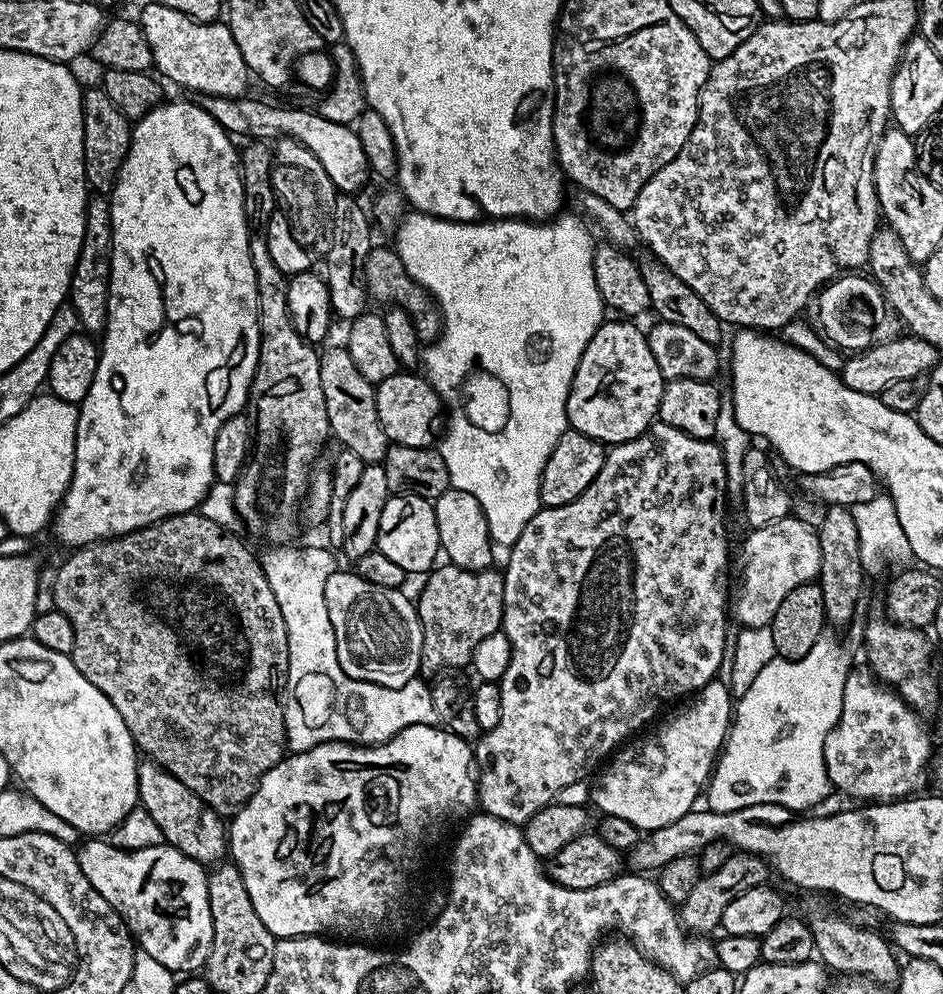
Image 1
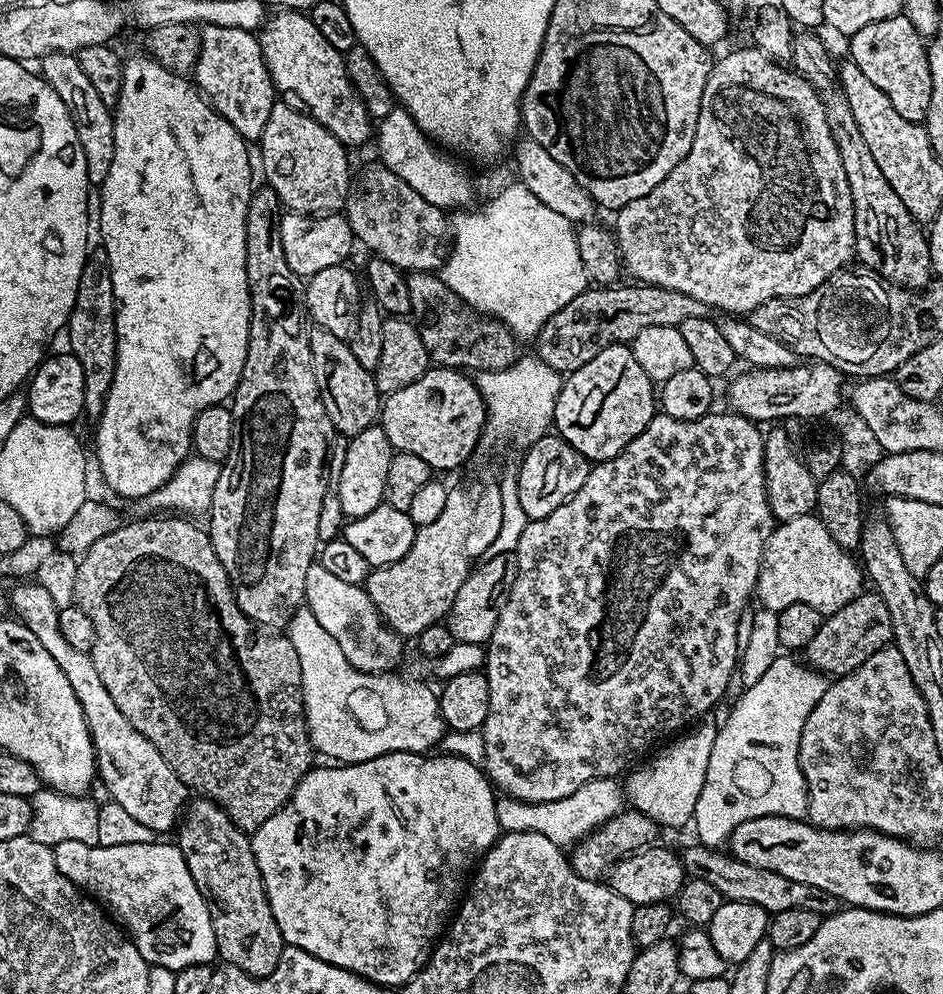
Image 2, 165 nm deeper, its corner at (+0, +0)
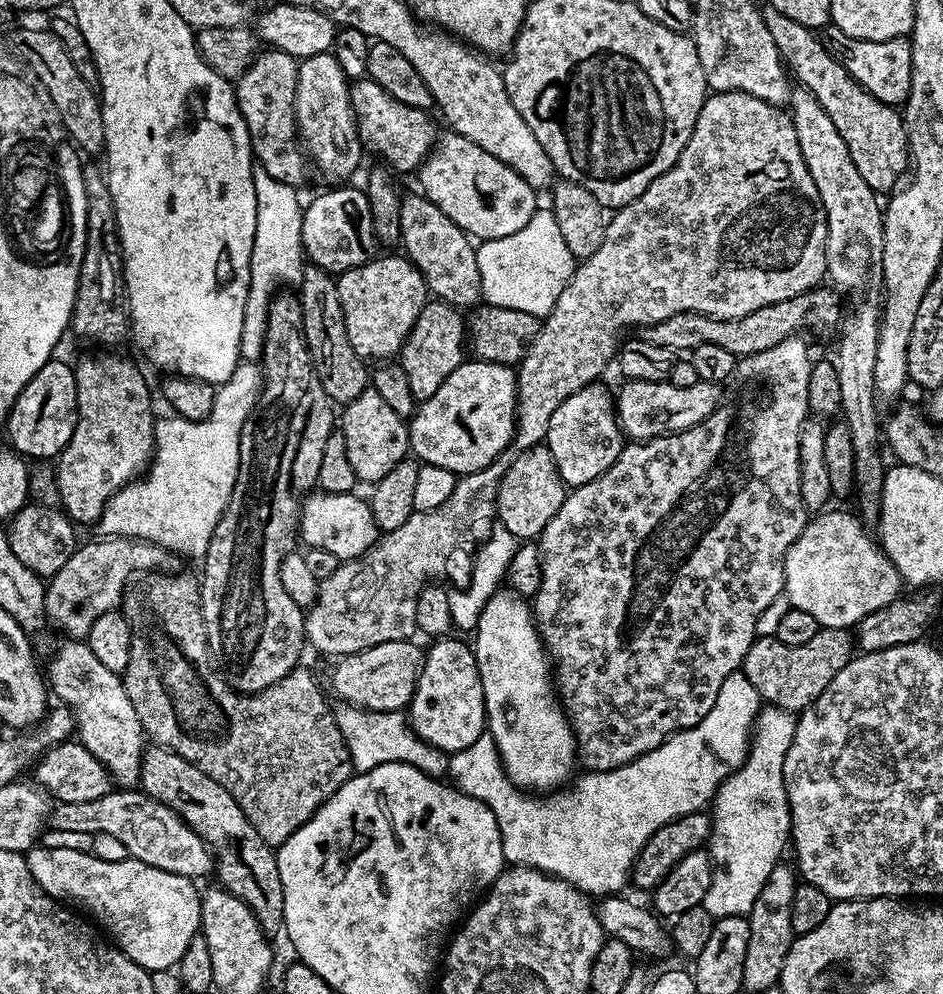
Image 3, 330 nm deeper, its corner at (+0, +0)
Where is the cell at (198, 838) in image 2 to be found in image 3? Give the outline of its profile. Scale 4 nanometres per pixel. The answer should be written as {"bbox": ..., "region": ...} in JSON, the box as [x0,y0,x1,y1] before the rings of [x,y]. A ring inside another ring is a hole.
{"bbox":[139,746,284,933],"region":[[[148,746],[144,749],[140,767],[139,787],[150,798],[170,806],[202,838],[202,842],[212,853],[214,876],[227,890],[237,896],[256,915],[265,933],[280,932],[284,927],[284,895],[282,878],[278,874],[276,853],[258,835],[258,830],[250,826],[250,818],[238,806],[238,802],[214,778],[202,774],[198,766],[186,762],[169,748]]]}

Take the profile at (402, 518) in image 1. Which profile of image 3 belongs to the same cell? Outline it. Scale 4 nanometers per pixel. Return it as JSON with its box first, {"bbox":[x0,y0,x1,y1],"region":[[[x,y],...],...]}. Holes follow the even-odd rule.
{"bbox":[299,491,378,562],"region":[[[313,491],[300,506],[299,539],[303,543],[305,540],[308,548],[330,550],[330,554],[334,554],[342,562],[365,556],[376,545],[378,529],[367,499],[359,500],[358,497],[351,492],[330,494]]]}

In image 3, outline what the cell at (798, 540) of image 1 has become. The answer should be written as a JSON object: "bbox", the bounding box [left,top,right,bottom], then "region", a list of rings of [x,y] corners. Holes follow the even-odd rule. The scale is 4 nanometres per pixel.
{"bbox":[784,510,902,628],"region":[[[824,510],[813,515],[808,525],[798,534],[784,559],[784,591],[791,607],[806,610],[820,623],[821,628],[847,628],[860,623],[866,614],[882,610],[901,595],[902,581],[898,570],[884,555],[879,543],[868,537],[869,529],[862,523],[859,515],[848,512]]]}

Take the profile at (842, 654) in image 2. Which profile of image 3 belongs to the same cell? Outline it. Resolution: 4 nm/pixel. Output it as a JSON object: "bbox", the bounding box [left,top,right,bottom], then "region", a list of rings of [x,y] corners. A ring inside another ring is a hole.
{"bbox":[741,628,854,714],"region":[[[821,628],[818,634],[814,634],[810,641],[801,646],[788,646],[775,636],[759,636],[747,651],[746,658],[741,664],[741,671],[744,671],[765,703],[798,714],[825,692],[834,675],[838,674],[838,670],[842,670],[842,666],[848,664],[853,655],[854,636],[847,628]]]}

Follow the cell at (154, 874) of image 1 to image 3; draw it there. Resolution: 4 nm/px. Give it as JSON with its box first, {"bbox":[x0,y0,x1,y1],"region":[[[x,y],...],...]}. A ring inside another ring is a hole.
{"bbox":[26,846,200,972],"region":[[[37,846],[26,855],[34,882],[47,896],[81,904],[85,913],[92,912],[91,919],[111,937],[115,947],[147,972],[175,969],[190,946],[190,938],[200,932],[200,892],[189,877],[131,858],[106,862],[82,850]]]}

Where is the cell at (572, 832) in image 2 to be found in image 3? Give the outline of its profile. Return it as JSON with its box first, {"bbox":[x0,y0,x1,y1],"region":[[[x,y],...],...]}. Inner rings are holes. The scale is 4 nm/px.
{"bbox":[446,671,762,898],"region":[[[744,671],[730,674],[730,678],[726,678],[726,682],[722,682],[722,690],[718,690],[718,698],[714,702],[714,706],[710,706],[710,714],[706,714],[706,718],[702,718],[702,722],[698,722],[692,728],[684,728],[680,732],[674,733],[669,740],[662,741],[657,748],[650,750],[646,754],[642,754],[636,760],[631,760],[629,764],[623,764],[614,770],[606,770],[605,772],[585,771],[583,773],[584,777],[580,781],[577,779],[567,790],[553,790],[545,796],[540,794],[531,796],[527,791],[517,788],[512,783],[511,778],[504,772],[503,764],[500,763],[500,751],[496,749],[496,744],[492,741],[492,737],[487,734],[480,736],[474,742],[470,742],[470,746],[466,746],[466,750],[458,750],[448,756],[448,771],[446,776],[457,790],[465,792],[468,796],[478,798],[483,804],[490,806],[490,810],[494,810],[494,818],[498,818],[498,830],[502,834],[504,859],[509,865],[519,866],[521,868],[536,868],[539,872],[549,872],[552,876],[557,876],[566,882],[570,882],[580,892],[587,894],[589,897],[603,898],[613,894],[623,893],[625,891],[623,888],[626,886],[629,887],[632,865],[635,864],[638,854],[642,850],[642,846],[646,846],[648,839],[662,826],[666,826],[666,822],[677,820],[691,812],[705,811],[715,801],[716,791],[724,785],[724,780],[733,776],[743,766],[745,758],[748,757],[748,745],[750,743],[752,729],[761,707],[762,699],[760,694],[754,688],[753,683],[750,682],[750,679]]]}

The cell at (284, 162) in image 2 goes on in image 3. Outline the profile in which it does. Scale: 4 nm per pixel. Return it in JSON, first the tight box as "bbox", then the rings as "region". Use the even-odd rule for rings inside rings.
{"bbox":[294,52,366,182],"region":[[[331,52],[314,54],[310,58],[299,61],[296,65],[298,70],[298,86],[294,90],[294,114],[296,115],[296,131],[298,139],[310,161],[311,167],[316,168],[328,180],[332,182],[344,182],[347,176],[356,172],[360,159],[366,156],[364,146],[360,143],[360,135],[356,129],[356,119],[350,106],[348,94],[349,79],[345,76],[342,66],[338,66],[338,58],[334,58]]]}

